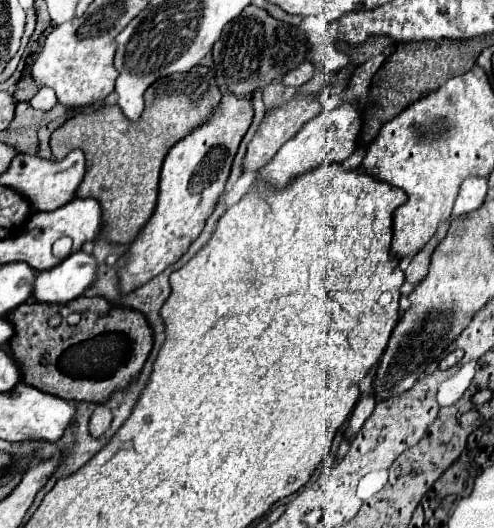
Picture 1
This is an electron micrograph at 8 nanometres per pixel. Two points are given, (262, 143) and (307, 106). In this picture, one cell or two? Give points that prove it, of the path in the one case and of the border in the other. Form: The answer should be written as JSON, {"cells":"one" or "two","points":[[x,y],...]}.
{"cells":"one","points":[[286,125]]}

